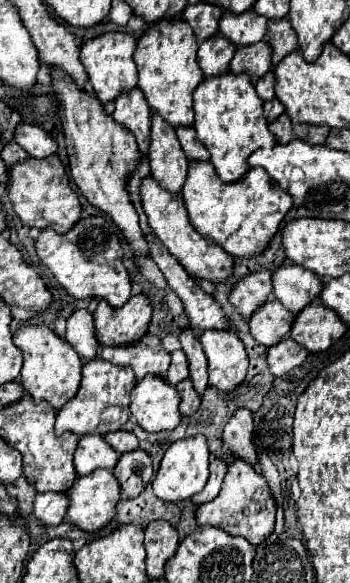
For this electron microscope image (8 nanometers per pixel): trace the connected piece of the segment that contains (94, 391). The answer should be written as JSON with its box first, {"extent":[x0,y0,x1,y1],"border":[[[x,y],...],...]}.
{"extent":[55,359,137,435],"border":[[[91,359],[85,363],[79,393],[57,413],[55,431],[57,433],[77,433],[77,435],[105,435],[121,429],[129,419],[129,393],[137,379],[133,371],[125,367],[113,367],[109,361]]]}

